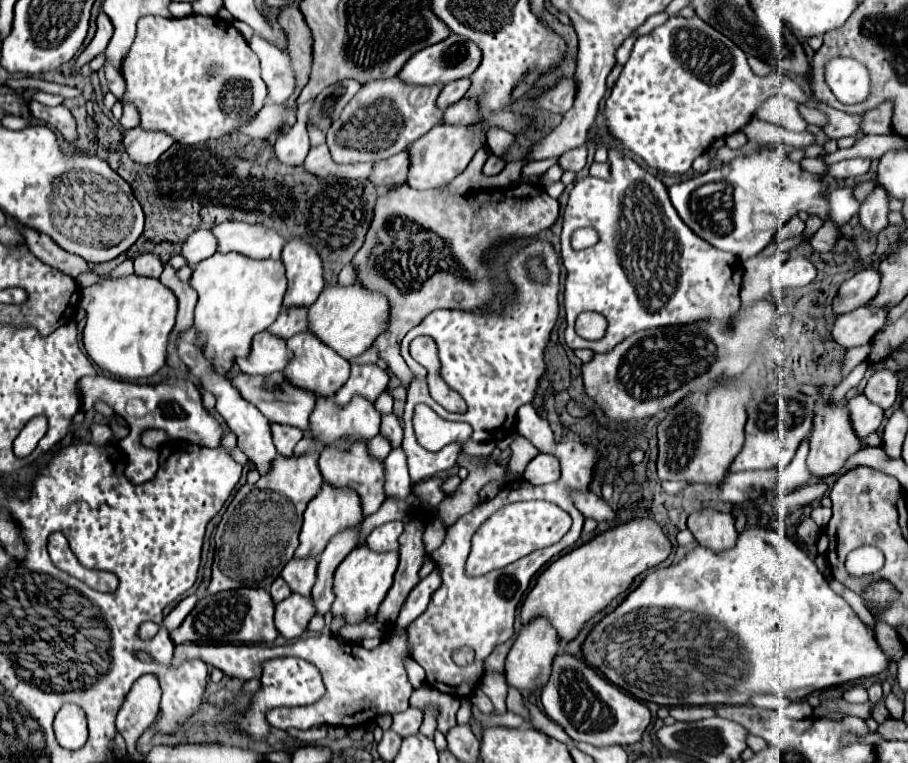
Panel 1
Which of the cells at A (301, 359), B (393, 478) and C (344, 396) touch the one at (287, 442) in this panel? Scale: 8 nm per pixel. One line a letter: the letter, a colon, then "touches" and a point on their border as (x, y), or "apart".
A: apart
B: apart
C: apart

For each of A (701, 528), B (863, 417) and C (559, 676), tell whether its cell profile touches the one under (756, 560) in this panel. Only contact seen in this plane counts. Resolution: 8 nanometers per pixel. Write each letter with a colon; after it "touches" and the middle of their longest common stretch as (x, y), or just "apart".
A: touches (716, 551)
B: apart
C: touches (611, 682)

